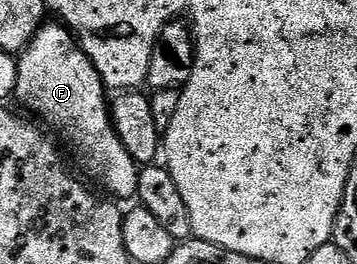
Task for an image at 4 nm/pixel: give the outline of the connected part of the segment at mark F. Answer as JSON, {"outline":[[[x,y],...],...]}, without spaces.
{"outline":[[[57,23],[42,24],[28,48],[20,53],[16,99],[38,112],[46,125],[62,128],[66,138],[77,147],[78,154],[89,163],[90,170],[110,188],[108,191],[114,197],[136,197],[139,165],[131,158],[113,126],[111,104],[108,99],[105,101],[105,83],[76,36],[64,23]]]}

